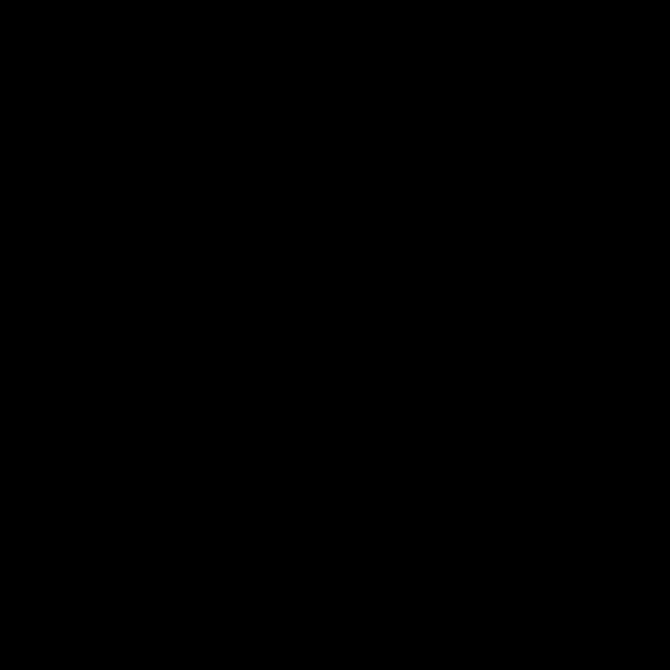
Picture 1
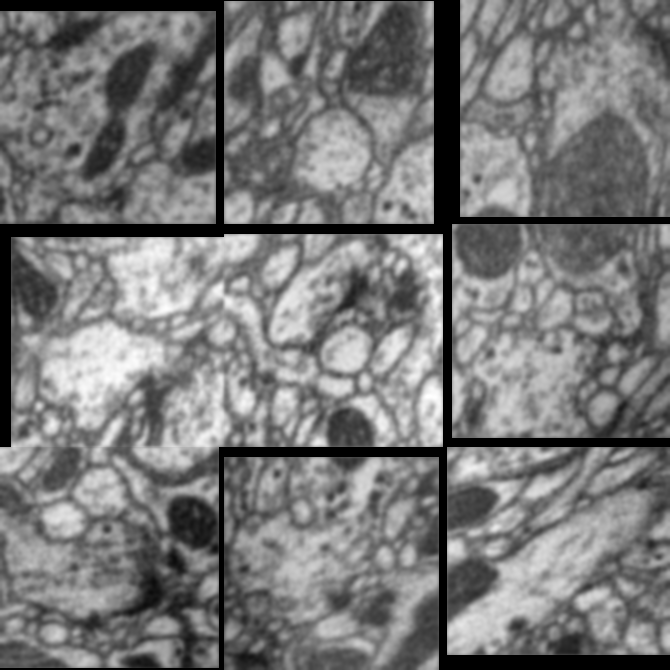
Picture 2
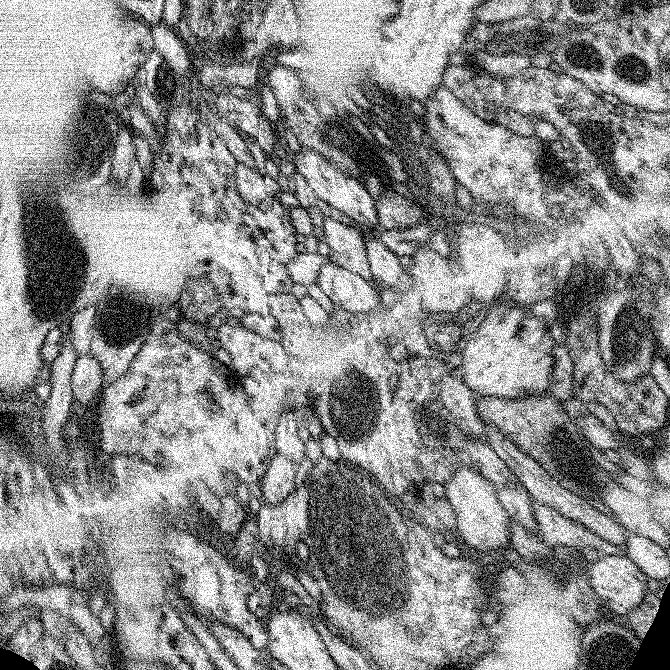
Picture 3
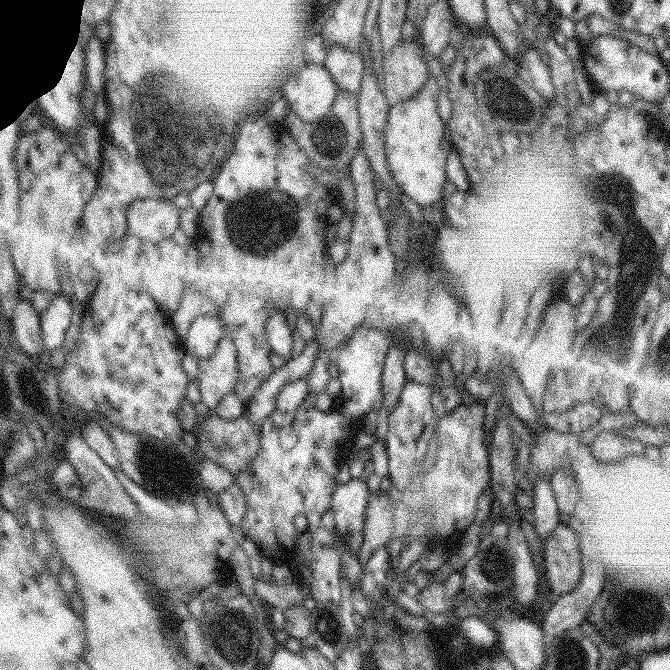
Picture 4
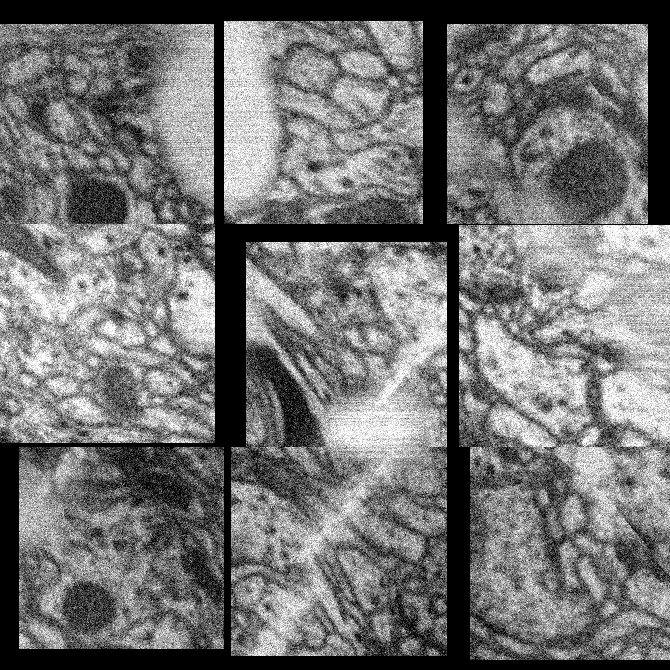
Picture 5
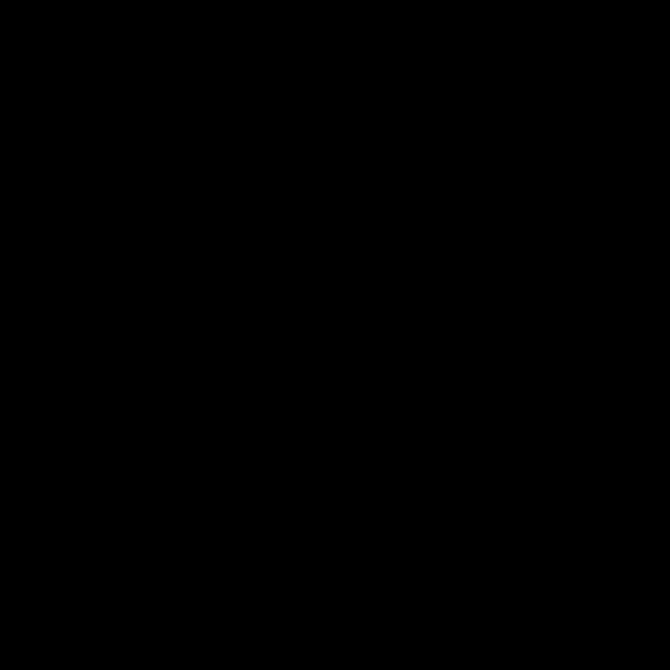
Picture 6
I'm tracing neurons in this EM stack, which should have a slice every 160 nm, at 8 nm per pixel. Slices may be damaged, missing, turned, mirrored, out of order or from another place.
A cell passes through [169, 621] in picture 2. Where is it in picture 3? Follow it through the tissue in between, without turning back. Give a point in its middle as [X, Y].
[172, 9]

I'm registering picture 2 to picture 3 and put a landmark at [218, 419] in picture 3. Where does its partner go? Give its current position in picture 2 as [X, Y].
[516, 399]

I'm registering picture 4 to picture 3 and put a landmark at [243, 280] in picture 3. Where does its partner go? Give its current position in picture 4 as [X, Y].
[264, 424]

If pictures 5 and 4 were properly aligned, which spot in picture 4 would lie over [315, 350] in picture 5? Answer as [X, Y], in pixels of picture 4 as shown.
[208, 542]

